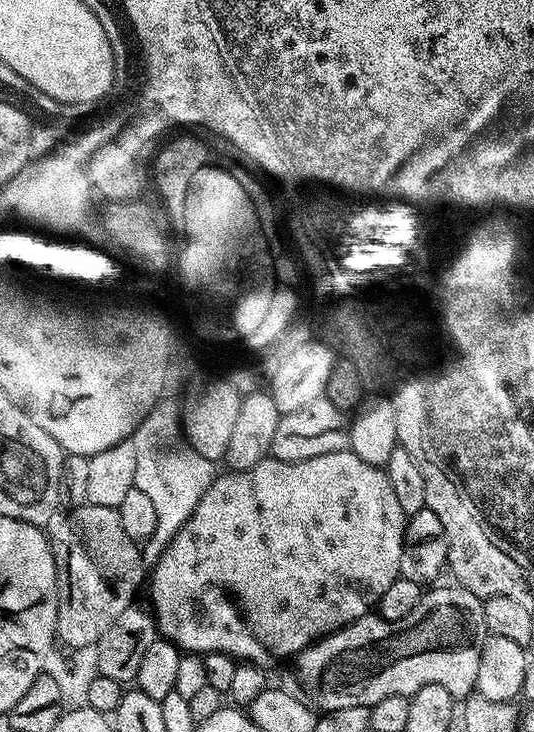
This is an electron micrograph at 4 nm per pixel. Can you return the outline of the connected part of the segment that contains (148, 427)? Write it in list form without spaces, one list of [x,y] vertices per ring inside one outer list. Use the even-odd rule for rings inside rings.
[[[162,398],[142,418],[142,422],[132,433],[130,439],[134,442],[136,451],[136,472],[134,482],[142,494],[150,497],[150,502],[158,514],[158,522],[154,525],[154,534],[143,545],[142,555],[145,565],[151,566],[170,546],[170,542],[178,530],[194,514],[194,506],[202,502],[202,494],[212,485],[214,479],[213,461],[202,458],[194,446],[184,437],[182,423],[182,404],[179,399]]]

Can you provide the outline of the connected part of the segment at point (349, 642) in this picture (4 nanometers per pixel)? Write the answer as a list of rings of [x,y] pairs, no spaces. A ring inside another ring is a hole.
[[[451,586],[452,588],[436,588],[433,592],[425,591],[421,595],[418,606],[414,606],[414,610],[410,610],[410,614],[406,614],[406,618],[398,618],[398,622],[390,622],[382,619],[379,614],[369,614],[358,618],[353,624],[346,624],[342,628],[337,628],[335,632],[330,632],[326,636],[320,637],[316,643],[308,648],[303,648],[297,652],[291,661],[292,669],[288,672],[288,677],[282,680],[283,687],[292,692],[294,698],[298,698],[303,704],[309,704],[313,709],[320,712],[329,712],[330,710],[342,710],[342,706],[366,706],[371,708],[372,705],[382,702],[382,698],[394,698],[395,696],[412,697],[415,692],[422,690],[422,686],[442,686],[445,690],[450,690],[450,694],[454,698],[467,698],[476,692],[476,679],[478,678],[478,658],[482,658],[482,646],[484,645],[484,637],[489,635],[488,627],[484,621],[484,600],[481,597],[470,594],[470,590],[459,586]]]

